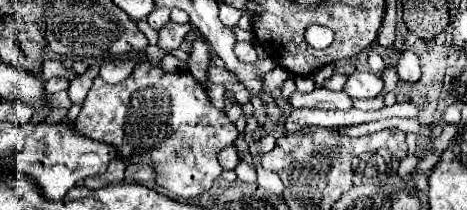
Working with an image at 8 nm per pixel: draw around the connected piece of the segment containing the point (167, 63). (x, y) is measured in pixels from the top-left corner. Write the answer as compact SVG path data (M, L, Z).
M166 55L166 57L162 59L162 69L164 69L166 73L172 73L172 71L188 71L188 69L186 69L186 63L184 63L182 59L174 57L174 55Z

